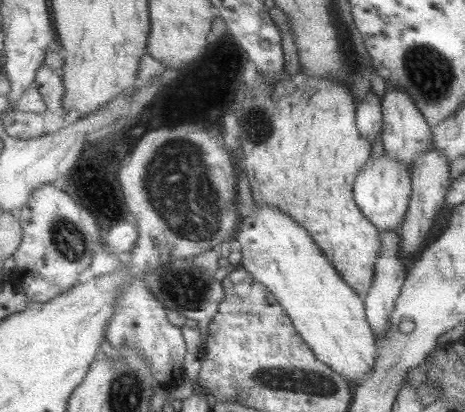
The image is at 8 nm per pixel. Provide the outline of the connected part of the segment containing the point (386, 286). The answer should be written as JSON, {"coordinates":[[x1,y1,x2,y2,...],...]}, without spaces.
{"coordinates":[[380,231,382,247,376,262,372,287,365,293,368,323,376,335,385,335,391,328,391,315,407,271,399,257,400,235,397,231]]}

